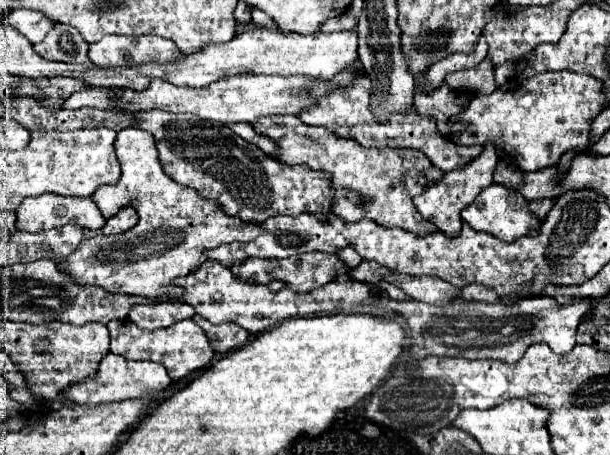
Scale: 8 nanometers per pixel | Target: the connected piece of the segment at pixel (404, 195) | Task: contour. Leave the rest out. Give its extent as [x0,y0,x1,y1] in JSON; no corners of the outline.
[253,116,437,236]

